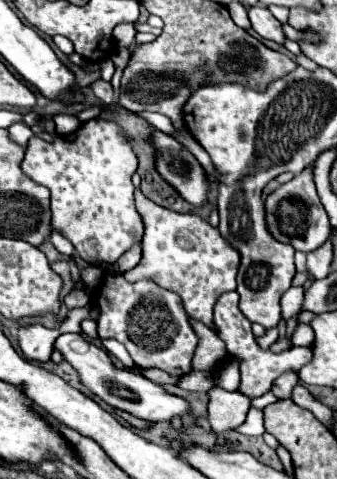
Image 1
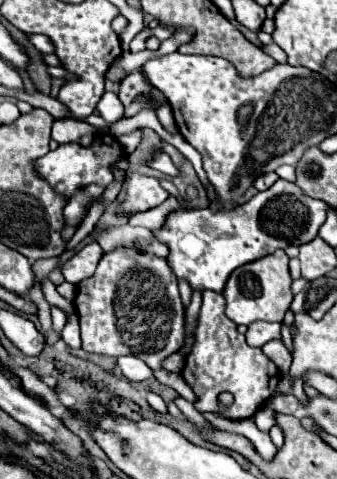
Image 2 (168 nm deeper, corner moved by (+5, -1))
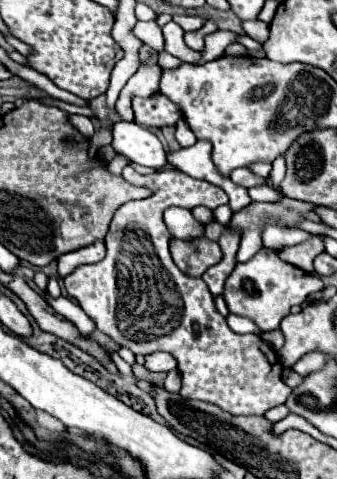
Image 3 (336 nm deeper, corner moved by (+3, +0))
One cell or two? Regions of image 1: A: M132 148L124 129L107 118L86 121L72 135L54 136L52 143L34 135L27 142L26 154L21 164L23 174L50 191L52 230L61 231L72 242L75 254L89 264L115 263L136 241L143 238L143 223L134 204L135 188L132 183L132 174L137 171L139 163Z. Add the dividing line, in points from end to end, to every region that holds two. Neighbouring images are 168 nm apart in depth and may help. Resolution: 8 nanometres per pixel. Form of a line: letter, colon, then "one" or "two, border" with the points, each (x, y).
A: one

